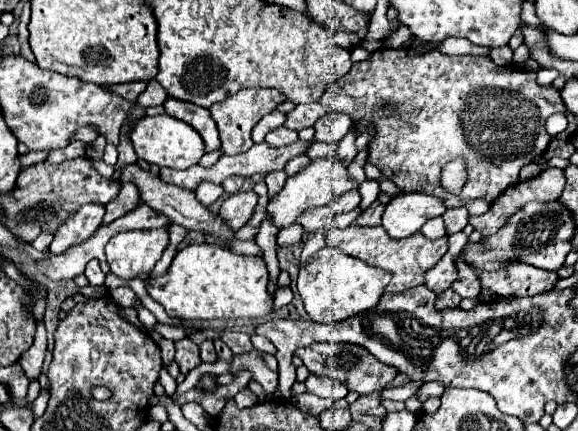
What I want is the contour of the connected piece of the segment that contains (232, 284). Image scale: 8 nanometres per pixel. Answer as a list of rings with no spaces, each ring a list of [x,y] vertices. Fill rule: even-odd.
[[[191,244],[177,252],[167,274],[153,280],[149,294],[171,318],[261,318],[273,312],[273,298],[267,288],[269,270],[259,256],[233,254],[213,244]]]

